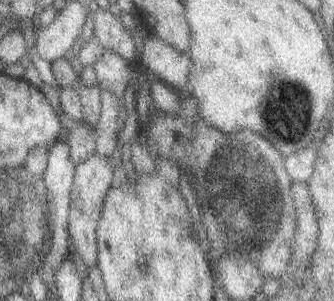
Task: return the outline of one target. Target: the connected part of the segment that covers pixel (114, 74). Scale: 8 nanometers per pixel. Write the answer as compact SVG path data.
M103 49L102 54L91 66L98 87L114 95L118 100L122 98L126 85L134 82L137 73L134 70L131 72L126 63L114 52Z

